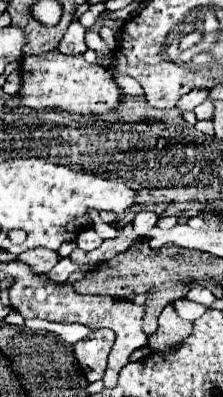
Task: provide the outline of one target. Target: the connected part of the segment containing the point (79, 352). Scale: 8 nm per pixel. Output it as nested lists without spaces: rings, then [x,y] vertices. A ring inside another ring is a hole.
[[[95,329],[85,339],[73,345],[75,357],[85,371],[89,381],[103,379],[103,371],[107,365],[107,355],[115,343],[115,331],[109,329]]]

